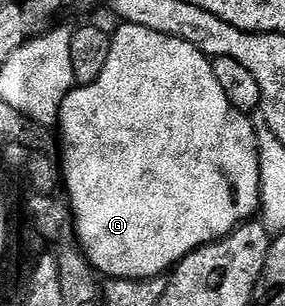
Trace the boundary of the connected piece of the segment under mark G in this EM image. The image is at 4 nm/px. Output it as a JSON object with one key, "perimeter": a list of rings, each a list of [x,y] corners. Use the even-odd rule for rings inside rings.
{"perimeter":[[[123,23],[111,35],[111,55],[107,55],[107,67],[95,83],[70,89],[69,96],[61,104],[59,118],[59,145],[65,149],[63,185],[69,188],[67,200],[73,210],[77,244],[98,274],[106,273],[109,279],[124,279],[129,283],[141,283],[168,274],[188,253],[209,245],[220,237],[226,237],[238,225],[244,225],[258,212],[261,204],[261,168],[257,150],[257,133],[246,114],[232,105],[219,80],[215,77],[213,62],[191,43],[163,35],[159,31],[147,31],[147,27],[135,27]]]}

